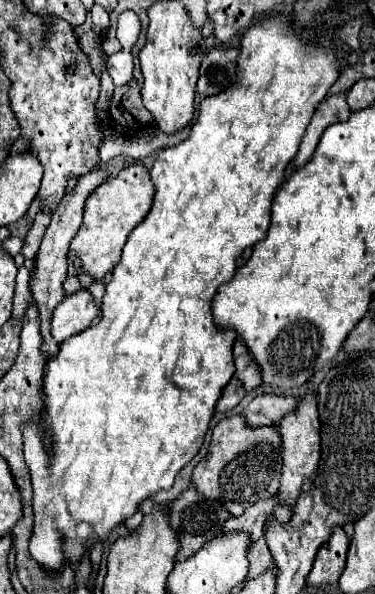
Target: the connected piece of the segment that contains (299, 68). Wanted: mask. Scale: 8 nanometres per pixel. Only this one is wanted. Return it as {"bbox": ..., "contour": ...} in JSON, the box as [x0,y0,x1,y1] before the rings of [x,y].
{"bbox":[22,16,342,574],"contour":[[[278,16],[278,18],[268,18],[266,22],[254,24],[246,30],[246,34],[240,40],[236,84],[230,86],[222,94],[204,98],[200,102],[200,114],[192,124],[190,136],[184,142],[158,152],[154,166],[150,170],[150,178],[152,178],[152,184],[156,188],[154,204],[152,204],[150,214],[130,232],[128,242],[124,244],[124,250],[122,250],[122,260],[114,268],[114,278],[106,284],[106,294],[104,294],[104,300],[102,300],[102,320],[96,326],[90,326],[84,332],[64,340],[58,356],[48,360],[46,372],[42,376],[42,396],[44,396],[42,398],[42,402],[44,402],[42,412],[40,412],[38,420],[26,422],[24,428],[22,428],[24,430],[22,432],[22,436],[24,436],[24,460],[30,468],[32,486],[34,486],[34,530],[32,530],[32,538],[30,538],[30,556],[34,556],[34,560],[38,560],[38,564],[42,564],[42,568],[46,568],[46,572],[60,574],[64,564],[70,564],[72,568],[76,568],[78,560],[82,560],[82,556],[94,544],[98,544],[98,542],[104,544],[116,526],[120,526],[126,518],[134,516],[134,512],[138,512],[140,504],[146,498],[150,498],[152,494],[170,490],[176,474],[198,454],[198,450],[204,442],[206,430],[210,426],[214,406],[216,406],[216,402],[222,394],[222,388],[234,376],[232,344],[234,344],[236,334],[232,330],[222,332],[222,330],[214,328],[212,310],[210,310],[212,296],[216,294],[218,286],[222,286],[224,282],[228,282],[234,276],[236,258],[242,254],[242,250],[246,246],[254,246],[256,242],[260,242],[266,236],[266,230],[268,230],[268,224],[270,224],[270,206],[272,206],[274,192],[276,192],[278,184],[284,182],[284,170],[286,170],[288,162],[296,156],[300,140],[304,136],[304,130],[306,130],[316,106],[324,100],[328,88],[336,82],[340,68],[342,68],[342,62],[336,60],[336,56],[332,52],[332,44],[328,48],[324,48],[324,46],[314,46],[314,44],[304,42],[302,38],[298,38],[294,34],[290,20]]]}

